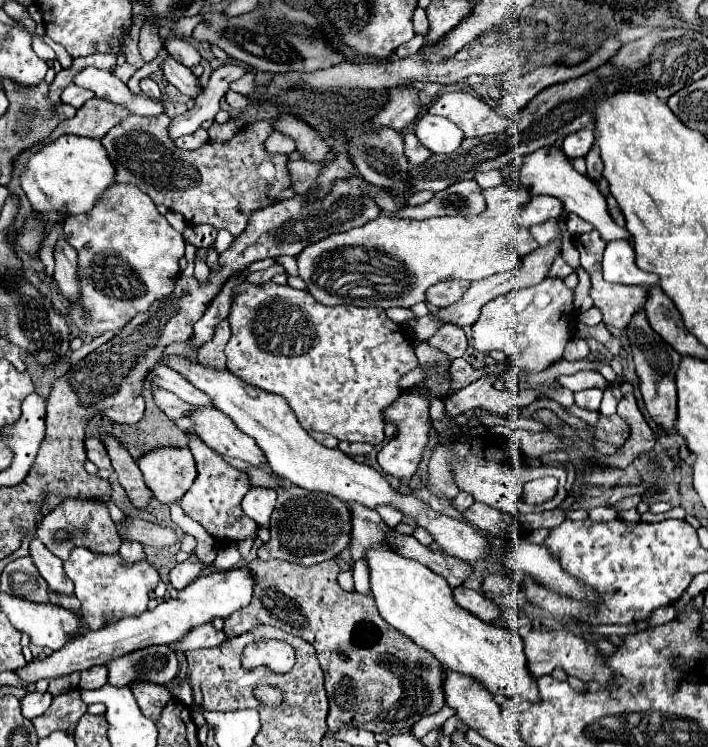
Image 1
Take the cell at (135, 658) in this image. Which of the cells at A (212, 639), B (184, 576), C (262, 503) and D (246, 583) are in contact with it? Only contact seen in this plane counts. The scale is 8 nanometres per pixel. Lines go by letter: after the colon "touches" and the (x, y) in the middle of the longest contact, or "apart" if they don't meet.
A: touches (172, 650)
B: apart
C: apart
D: touches (135, 651)

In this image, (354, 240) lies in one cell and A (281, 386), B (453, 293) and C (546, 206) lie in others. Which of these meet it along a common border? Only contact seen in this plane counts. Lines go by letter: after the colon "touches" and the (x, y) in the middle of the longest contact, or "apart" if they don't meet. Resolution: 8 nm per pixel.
A: touches (343, 304)
B: touches (444, 280)
C: touches (518, 215)

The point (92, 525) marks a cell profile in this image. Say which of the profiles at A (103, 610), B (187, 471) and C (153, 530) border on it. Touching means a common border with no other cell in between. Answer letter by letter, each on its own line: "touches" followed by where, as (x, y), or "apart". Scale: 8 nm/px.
A: touches (90, 551)
B: apart
C: touches (117, 533)

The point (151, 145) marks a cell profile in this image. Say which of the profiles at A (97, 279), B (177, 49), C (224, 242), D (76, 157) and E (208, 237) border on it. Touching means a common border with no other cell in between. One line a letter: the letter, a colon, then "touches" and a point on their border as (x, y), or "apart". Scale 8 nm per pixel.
A: touches (140, 189)
B: apart
C: touches (228, 231)
D: touches (109, 160)
E: touches (204, 223)

